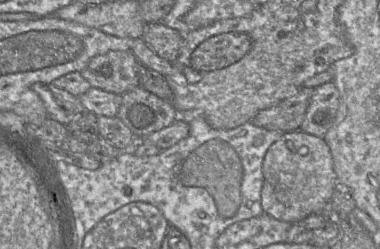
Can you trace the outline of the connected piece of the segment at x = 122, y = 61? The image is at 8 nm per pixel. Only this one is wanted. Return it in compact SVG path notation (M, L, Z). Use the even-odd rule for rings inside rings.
M109 51L91 58L80 73L91 87L123 95L139 86L139 67L131 51Z

